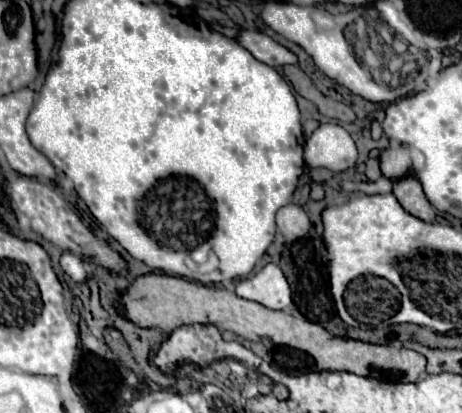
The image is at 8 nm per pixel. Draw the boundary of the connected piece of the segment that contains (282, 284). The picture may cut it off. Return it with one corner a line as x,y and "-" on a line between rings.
274,263
264,265
252,277
240,279
236,283
236,293
244,299
262,303
268,309
286,309
292,303
290,285
282,269

